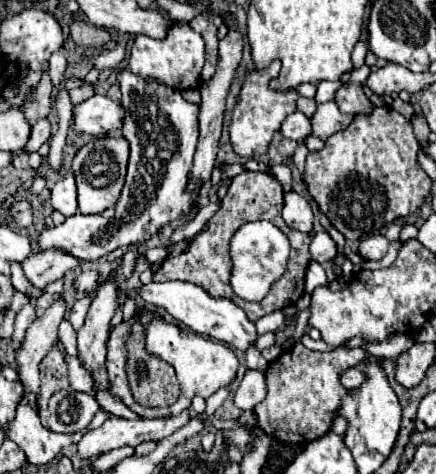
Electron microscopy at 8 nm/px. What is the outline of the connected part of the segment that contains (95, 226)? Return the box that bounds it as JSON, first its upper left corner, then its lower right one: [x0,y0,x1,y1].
[39,70,199,262]

